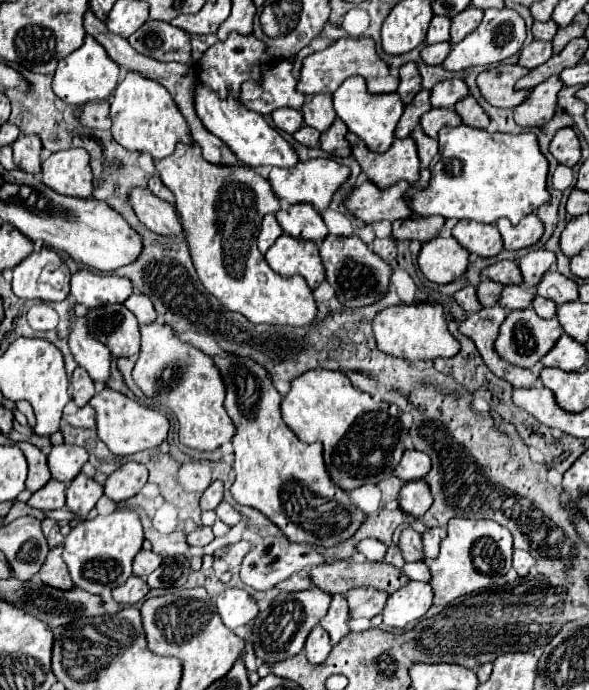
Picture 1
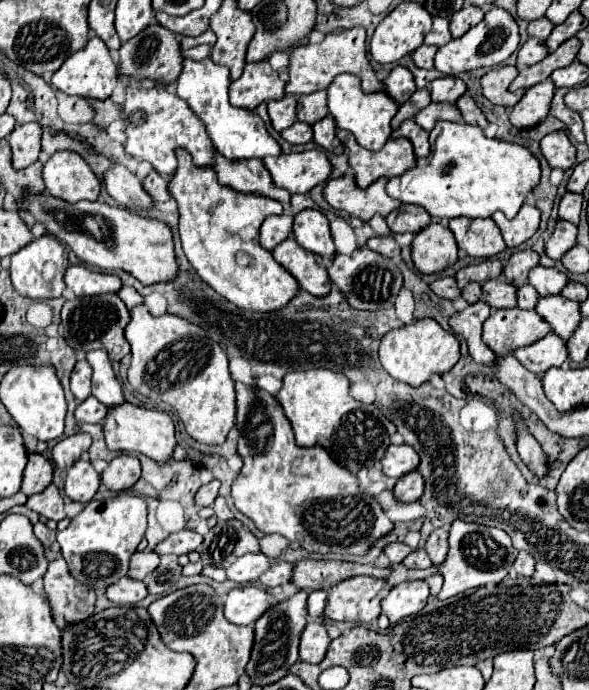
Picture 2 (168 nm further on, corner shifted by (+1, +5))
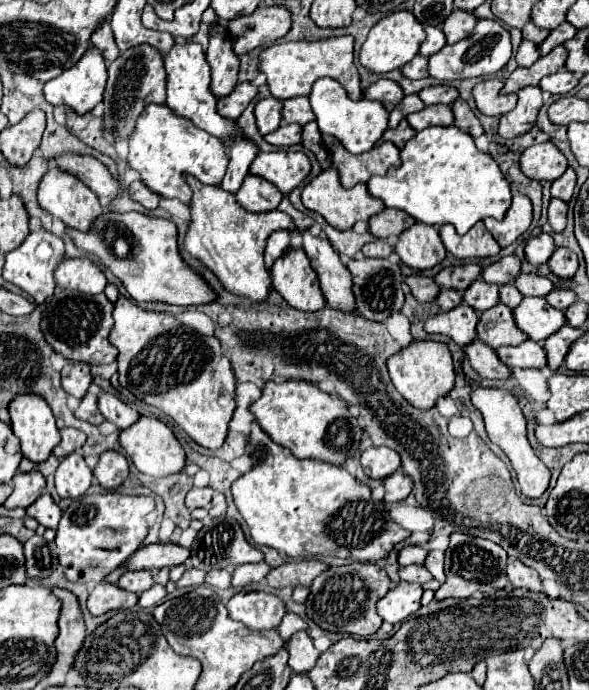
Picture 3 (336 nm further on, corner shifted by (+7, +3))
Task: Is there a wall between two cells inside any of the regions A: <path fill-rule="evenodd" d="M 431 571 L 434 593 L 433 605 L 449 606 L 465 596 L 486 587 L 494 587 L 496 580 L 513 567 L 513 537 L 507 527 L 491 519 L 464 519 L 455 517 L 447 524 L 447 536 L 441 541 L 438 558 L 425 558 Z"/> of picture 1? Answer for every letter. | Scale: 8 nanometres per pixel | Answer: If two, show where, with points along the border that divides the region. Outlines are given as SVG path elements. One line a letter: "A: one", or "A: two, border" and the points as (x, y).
A: one

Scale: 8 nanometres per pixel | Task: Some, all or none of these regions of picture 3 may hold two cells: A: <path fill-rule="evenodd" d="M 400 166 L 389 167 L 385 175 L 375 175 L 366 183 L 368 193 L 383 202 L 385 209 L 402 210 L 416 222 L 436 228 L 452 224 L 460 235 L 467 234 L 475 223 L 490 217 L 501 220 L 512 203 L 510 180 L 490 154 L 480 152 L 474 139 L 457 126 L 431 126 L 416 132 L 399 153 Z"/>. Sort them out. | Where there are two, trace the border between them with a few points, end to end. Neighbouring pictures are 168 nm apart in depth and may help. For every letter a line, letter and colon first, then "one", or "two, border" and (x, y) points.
A: one

